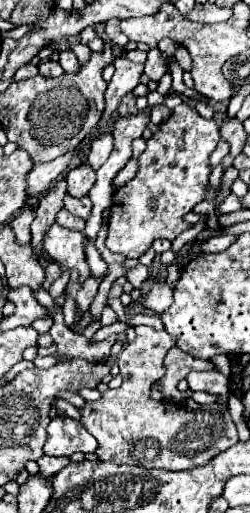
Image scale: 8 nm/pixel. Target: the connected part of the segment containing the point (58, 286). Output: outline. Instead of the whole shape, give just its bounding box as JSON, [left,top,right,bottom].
[49,266,69,298]

